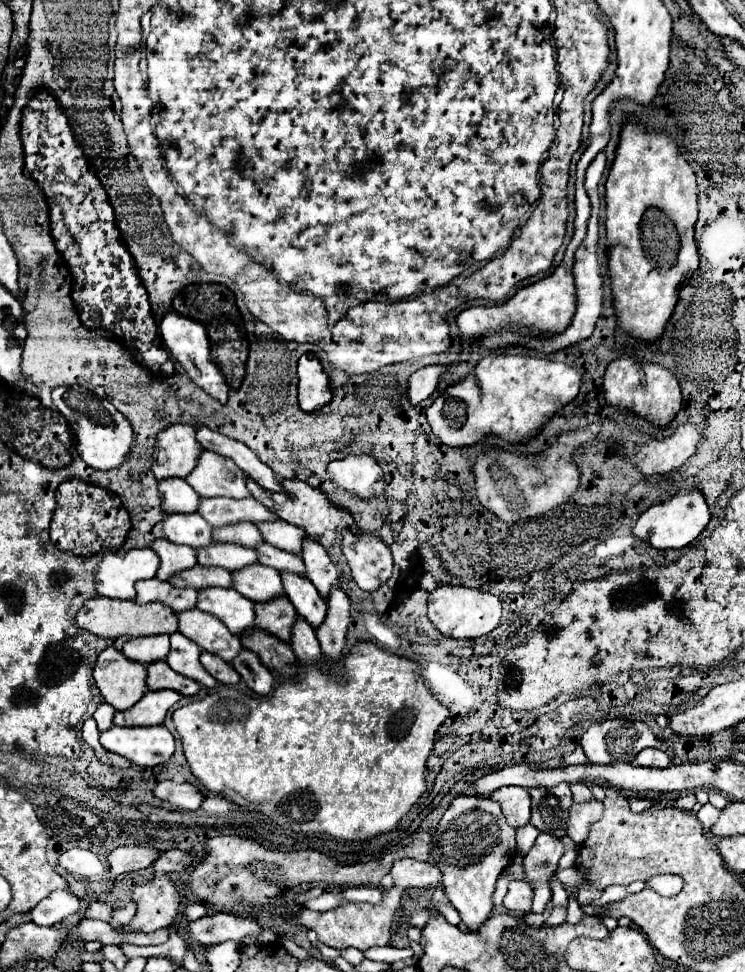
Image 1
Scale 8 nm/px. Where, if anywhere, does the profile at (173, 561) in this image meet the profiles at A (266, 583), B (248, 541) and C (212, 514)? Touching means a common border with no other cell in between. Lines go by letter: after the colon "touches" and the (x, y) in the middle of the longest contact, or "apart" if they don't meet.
A: apart
B: apart
C: apart

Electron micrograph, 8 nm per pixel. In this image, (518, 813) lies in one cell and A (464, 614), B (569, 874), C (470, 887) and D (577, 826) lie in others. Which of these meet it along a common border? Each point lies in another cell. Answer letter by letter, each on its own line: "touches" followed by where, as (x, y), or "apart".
A: apart
B: apart
C: touches (502, 812)
D: apart

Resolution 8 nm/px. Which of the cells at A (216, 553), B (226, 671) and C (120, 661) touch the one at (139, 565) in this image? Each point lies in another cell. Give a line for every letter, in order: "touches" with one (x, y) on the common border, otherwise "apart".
A: apart
B: apart
C: apart

